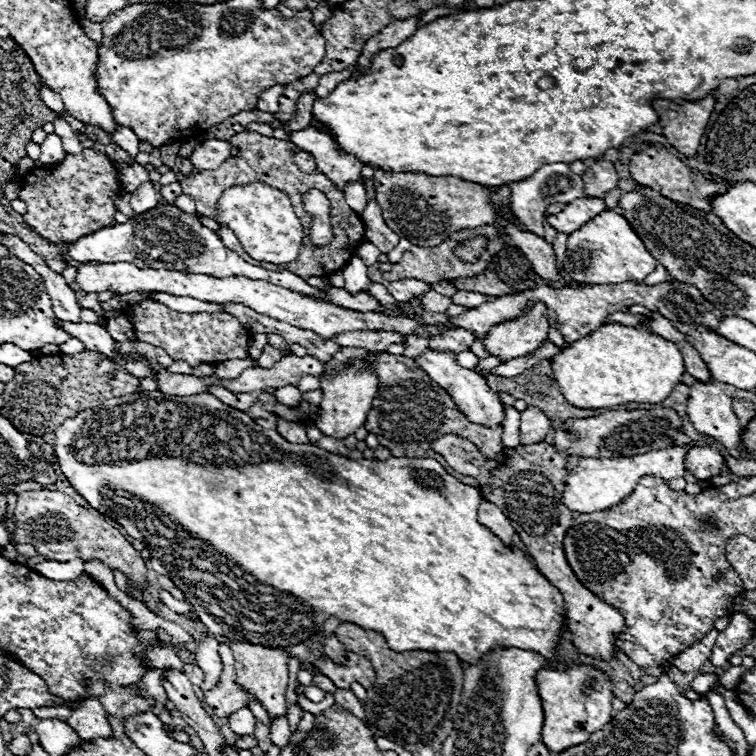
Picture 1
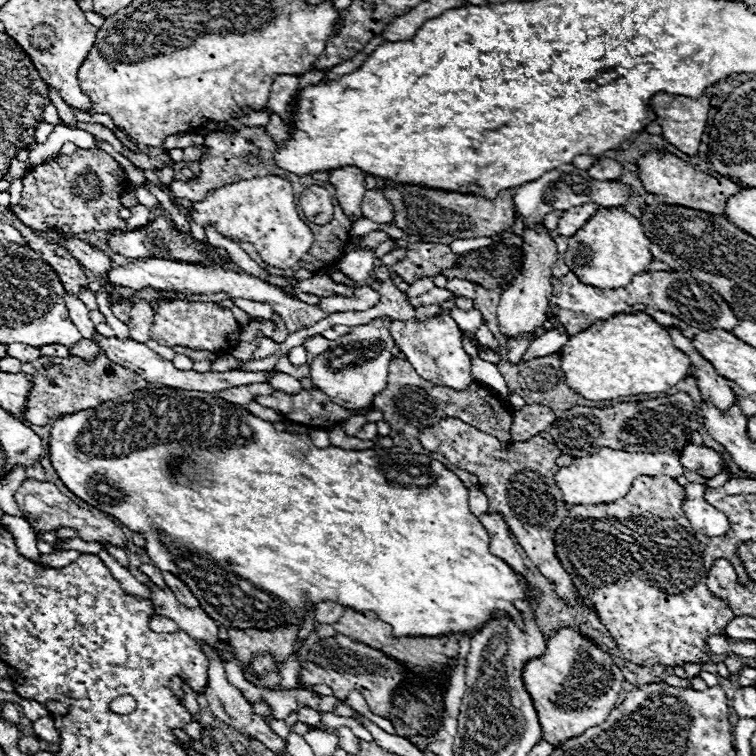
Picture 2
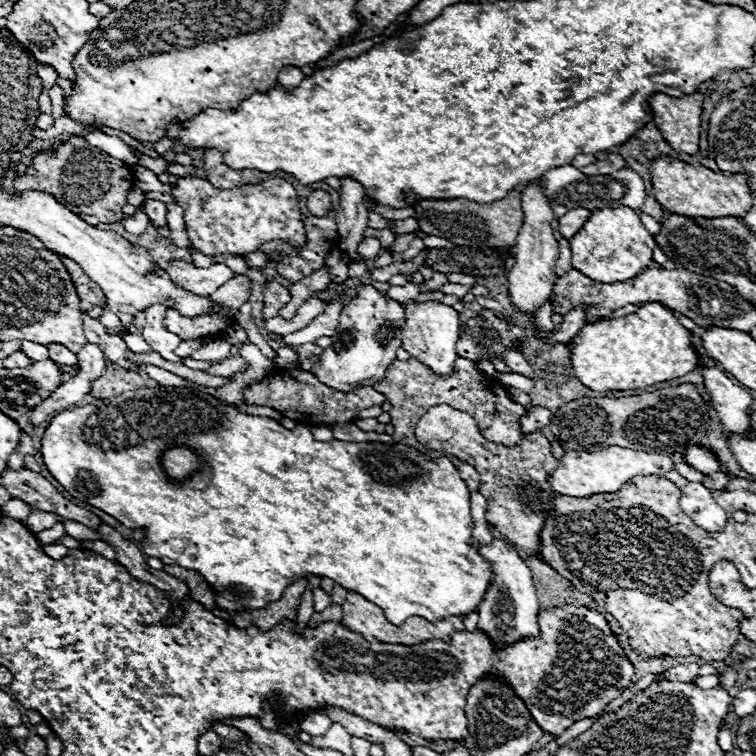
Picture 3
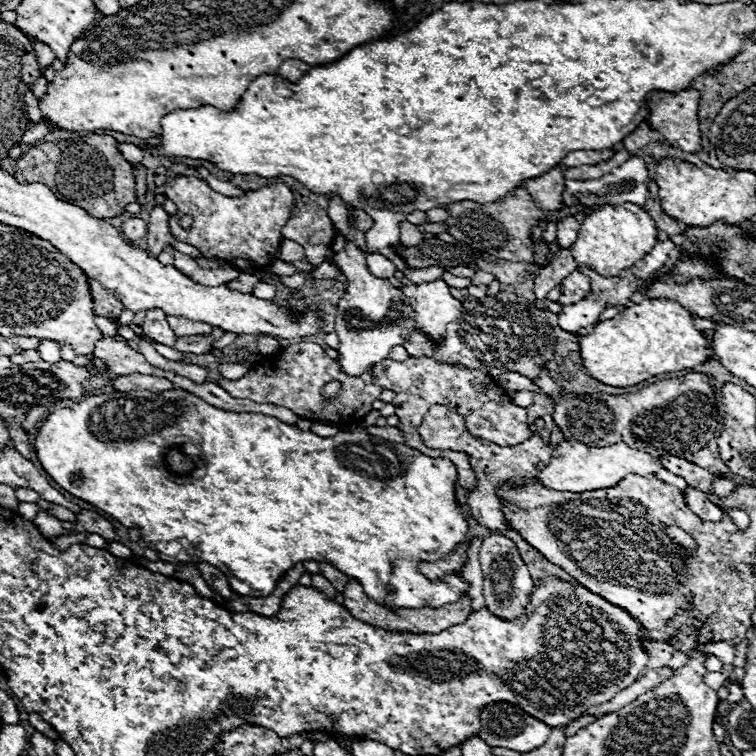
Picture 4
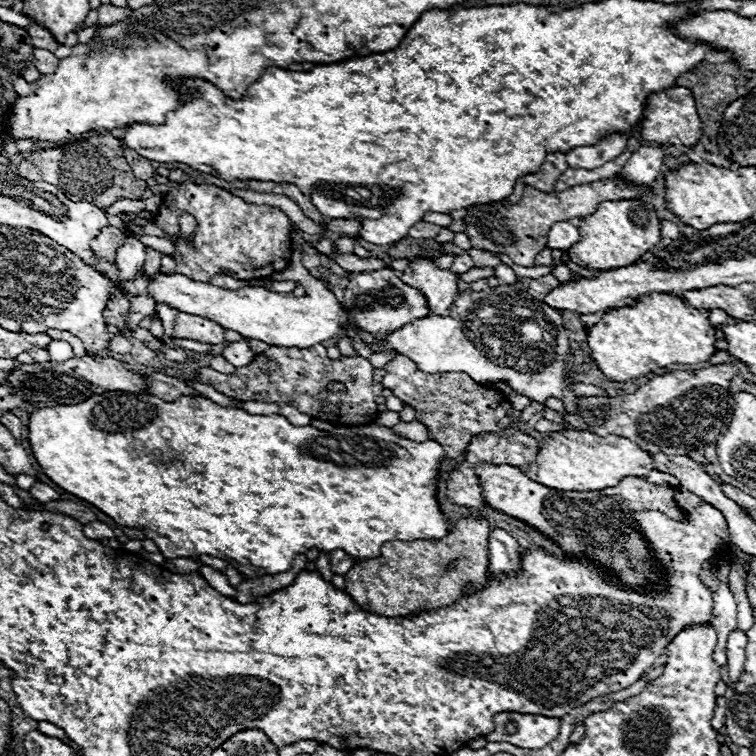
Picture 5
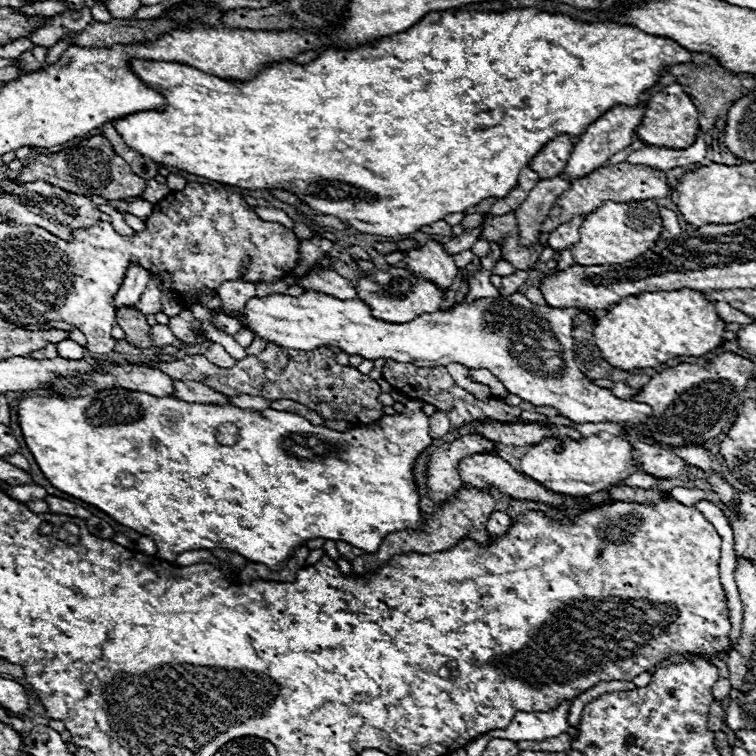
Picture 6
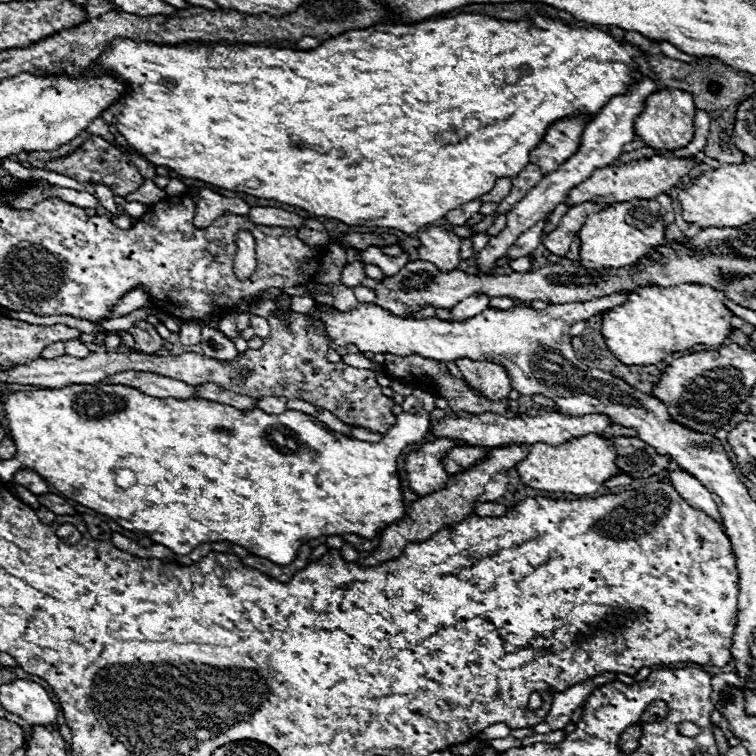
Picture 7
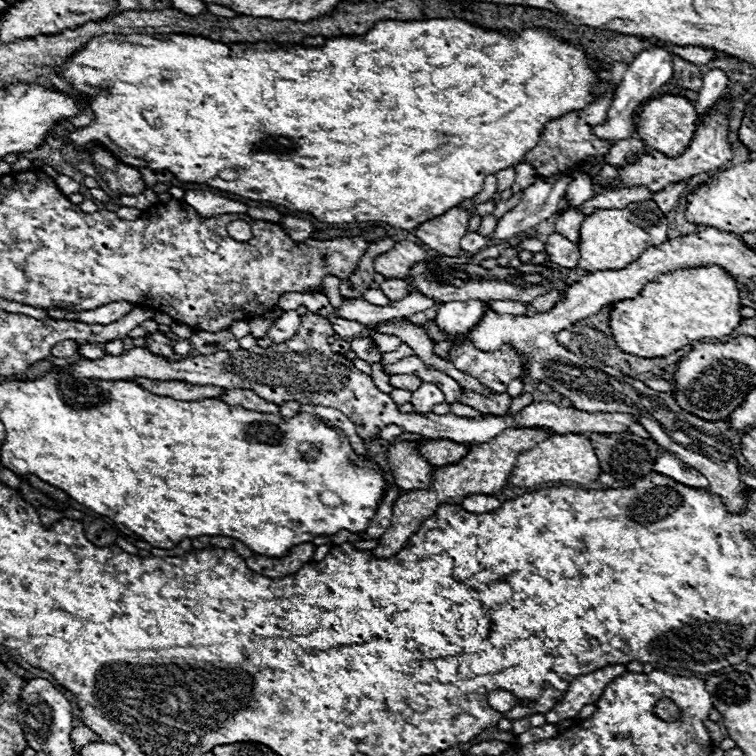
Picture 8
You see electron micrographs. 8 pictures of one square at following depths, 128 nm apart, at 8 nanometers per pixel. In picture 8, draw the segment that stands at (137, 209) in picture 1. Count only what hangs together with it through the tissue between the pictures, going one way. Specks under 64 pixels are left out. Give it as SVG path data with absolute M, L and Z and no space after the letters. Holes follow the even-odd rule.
M114 302L100 306L98 310L84 310L84 312L70 312L70 310L46 310L48 318L60 320L78 320L87 324L109 324L116 322L120 316L128 314L134 308L130 302Z

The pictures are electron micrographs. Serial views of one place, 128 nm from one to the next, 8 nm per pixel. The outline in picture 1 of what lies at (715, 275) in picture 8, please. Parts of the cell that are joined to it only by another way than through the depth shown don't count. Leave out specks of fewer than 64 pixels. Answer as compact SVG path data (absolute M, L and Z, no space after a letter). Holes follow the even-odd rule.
M608 322L598 326L594 334L572 342L560 354L552 358L554 378L558 380L558 388L564 398L578 408L612 408L626 402L660 402L664 400L676 384L682 382L684 362L678 346L662 336L650 334L644 326L624 326L618 322Z

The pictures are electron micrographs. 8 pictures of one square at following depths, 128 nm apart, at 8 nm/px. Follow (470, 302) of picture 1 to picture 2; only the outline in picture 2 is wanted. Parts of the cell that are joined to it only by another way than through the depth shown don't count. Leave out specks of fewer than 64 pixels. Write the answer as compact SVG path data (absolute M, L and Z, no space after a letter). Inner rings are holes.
M448 280L446 288L452 292L452 294L458 294L458 296L466 296L466 298L474 298L474 284L472 282L466 282L466 280Z

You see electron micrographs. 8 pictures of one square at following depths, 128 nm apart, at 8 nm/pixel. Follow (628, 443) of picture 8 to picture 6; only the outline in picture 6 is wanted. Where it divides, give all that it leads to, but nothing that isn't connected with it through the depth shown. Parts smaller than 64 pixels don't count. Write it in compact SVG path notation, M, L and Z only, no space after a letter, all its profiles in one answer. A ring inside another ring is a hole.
M636 442L632 446L634 450L634 460L642 466L642 470L650 476L662 476L662 478L680 478L688 480L694 474L686 468L686 462L678 458L674 452L660 448L660 446L650 446L646 442Z

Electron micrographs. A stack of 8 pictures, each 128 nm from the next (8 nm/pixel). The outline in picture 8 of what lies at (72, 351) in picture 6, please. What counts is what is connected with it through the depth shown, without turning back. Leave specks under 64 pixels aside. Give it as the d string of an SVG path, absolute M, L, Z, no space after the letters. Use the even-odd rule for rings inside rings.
M84 344L84 346L80 346L80 350L78 350L82 356L86 356L86 358L90 358L90 360L100 360L100 358L104 358L104 350L100 348L100 346L96 346L96 344Z

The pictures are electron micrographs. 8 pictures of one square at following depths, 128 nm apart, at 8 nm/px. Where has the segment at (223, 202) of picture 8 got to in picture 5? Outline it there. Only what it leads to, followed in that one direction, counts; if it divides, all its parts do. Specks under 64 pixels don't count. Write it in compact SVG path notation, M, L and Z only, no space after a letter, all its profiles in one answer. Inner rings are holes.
M291 228L292 258L288 268L282 272L275 272L269 277L271 280L294 280L305 288L306 296L290 296L290 294L278 294L264 288L244 288L244 290L222 290L208 282L196 282L182 274L158 274L152 282L148 282L148 276L140 276L138 280L132 280L126 284L126 296L138 296L142 292L154 294L156 302L166 302L172 308L178 308L186 314L196 314L210 318L224 326L226 330L240 332L246 338L262 340L270 346L280 348L310 348L316 344L322 344L330 338L344 336L344 324L348 322L348 310L336 300L336 296L316 278L312 278L309 270L302 265L302 248L305 243L303 233ZM496 286L484 292L466 290L458 294L448 316L418 318L418 322L388 334L384 344L364 330L356 334L362 342L370 344L374 352L392 350L402 354L416 362L426 374L466 372L482 384L506 382L512 392L532 402L544 404L546 398L558 398L566 402L566 412L572 414L578 410L580 396L572 392L572 384L566 378L564 356L570 350L570 338L564 328L564 318L556 308L532 298L524 290L512 286Z

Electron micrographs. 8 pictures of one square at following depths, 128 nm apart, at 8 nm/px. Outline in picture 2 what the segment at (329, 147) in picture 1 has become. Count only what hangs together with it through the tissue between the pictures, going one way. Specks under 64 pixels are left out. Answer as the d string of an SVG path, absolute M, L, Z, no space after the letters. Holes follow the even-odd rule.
M346 166L330 172L328 180L336 188L336 198L342 212L350 222L356 222L362 216L362 198L364 198L364 172L354 166Z

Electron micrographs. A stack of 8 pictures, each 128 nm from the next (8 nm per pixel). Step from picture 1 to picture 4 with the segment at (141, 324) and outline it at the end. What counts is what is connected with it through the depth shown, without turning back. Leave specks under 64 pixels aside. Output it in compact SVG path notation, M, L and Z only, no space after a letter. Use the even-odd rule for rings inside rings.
M240 272L240 276L232 282L228 282L230 288L236 288L240 292L252 292L254 284L260 282L260 276L256 272ZM168 316L166 320L176 336L208 336L212 332L212 326L204 322L194 322L178 316Z

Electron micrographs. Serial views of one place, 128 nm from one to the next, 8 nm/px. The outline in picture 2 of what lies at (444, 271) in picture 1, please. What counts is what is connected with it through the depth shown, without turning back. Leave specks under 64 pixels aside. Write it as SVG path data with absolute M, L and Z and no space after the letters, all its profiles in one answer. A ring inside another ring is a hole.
M414 242L408 244L408 254L394 266L374 268L376 280L388 280L400 276L406 284L412 284L424 276L438 276L444 268L456 266L456 254L450 252L446 244L426 244Z

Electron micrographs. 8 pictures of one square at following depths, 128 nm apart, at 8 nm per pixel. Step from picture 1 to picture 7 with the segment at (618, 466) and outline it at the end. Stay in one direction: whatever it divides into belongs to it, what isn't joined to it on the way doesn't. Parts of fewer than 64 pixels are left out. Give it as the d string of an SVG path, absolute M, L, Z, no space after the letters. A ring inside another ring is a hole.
M588 434L586 438L572 438L570 442L562 442L562 446L546 446L540 442L530 446L528 452L530 454L516 464L516 472L526 486L538 490L570 492L576 496L584 496L596 492L604 484L604 480L618 474L618 466L614 464L614 448L604 436L596 434Z

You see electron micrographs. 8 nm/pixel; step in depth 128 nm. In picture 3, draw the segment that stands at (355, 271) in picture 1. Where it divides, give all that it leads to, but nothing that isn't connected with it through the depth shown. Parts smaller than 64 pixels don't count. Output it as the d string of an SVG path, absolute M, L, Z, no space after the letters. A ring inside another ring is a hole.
M364 238L362 242L360 242L360 256L362 256L362 260L366 262L366 260L370 260L370 258L374 258L374 256L378 256L378 252L380 252L380 240L378 238Z

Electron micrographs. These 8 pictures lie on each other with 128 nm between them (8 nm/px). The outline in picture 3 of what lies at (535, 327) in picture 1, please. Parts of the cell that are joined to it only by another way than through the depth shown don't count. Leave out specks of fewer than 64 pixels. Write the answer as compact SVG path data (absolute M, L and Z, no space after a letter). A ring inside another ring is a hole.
M526 184L522 190L522 210L524 210L524 224L518 234L518 244L516 244L516 264L508 272L508 290L512 302L522 310L538 310L544 300L550 298L556 274L554 274L554 262L558 258L558 242L552 236L552 226L550 222L556 218L554 212L550 210L548 198L544 196L544 190L540 184Z

